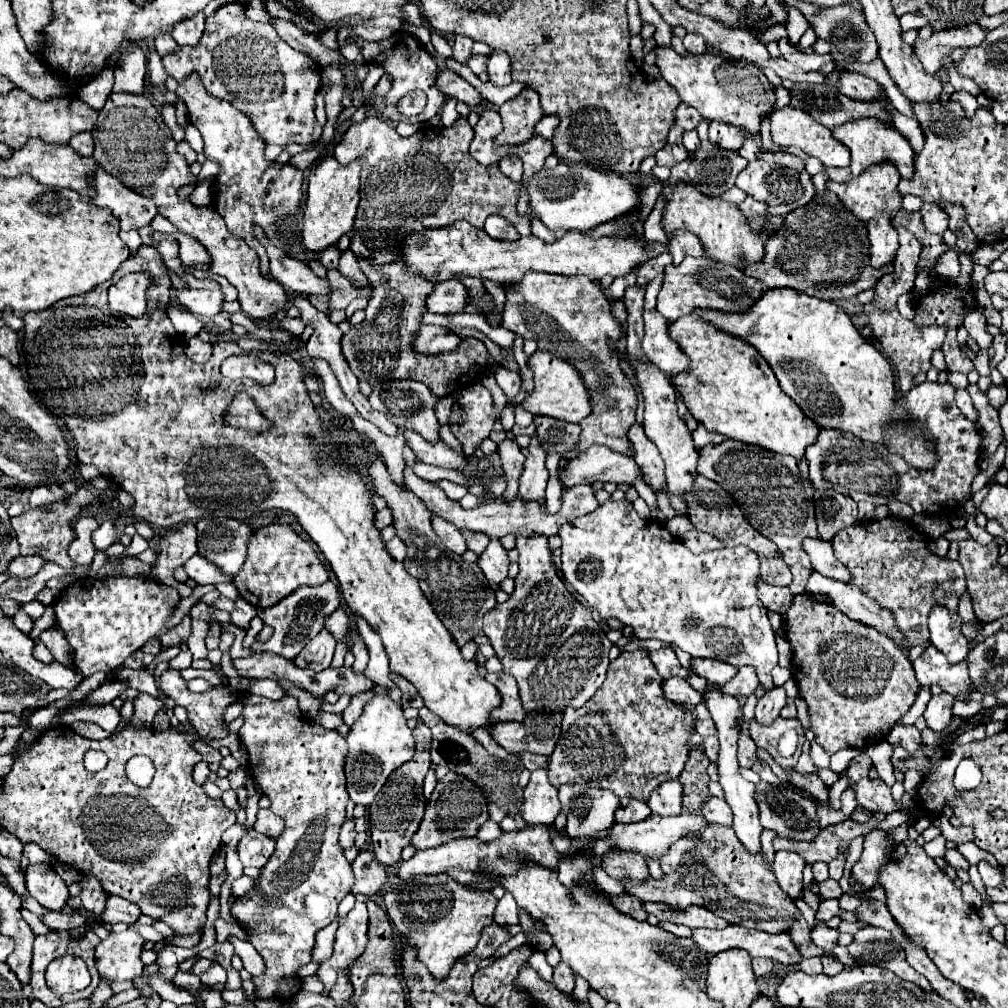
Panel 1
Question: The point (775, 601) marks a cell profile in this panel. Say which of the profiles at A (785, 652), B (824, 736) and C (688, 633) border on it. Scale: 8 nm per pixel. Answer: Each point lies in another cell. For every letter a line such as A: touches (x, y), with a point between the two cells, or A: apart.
A: apart
B: touches (790, 605)
C: touches (759, 598)

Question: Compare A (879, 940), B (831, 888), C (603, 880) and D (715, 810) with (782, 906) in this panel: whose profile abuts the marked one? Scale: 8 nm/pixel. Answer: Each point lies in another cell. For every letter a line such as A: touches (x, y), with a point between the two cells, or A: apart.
A: apart
B: apart
C: touches (624, 887)
D: touches (719, 824)

